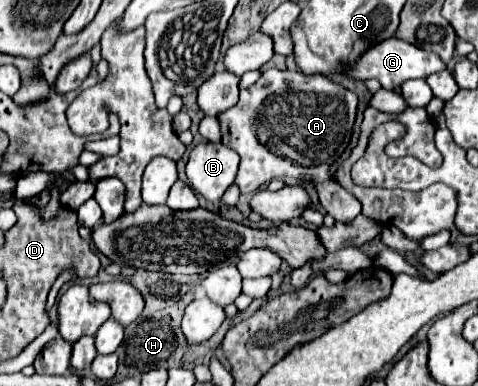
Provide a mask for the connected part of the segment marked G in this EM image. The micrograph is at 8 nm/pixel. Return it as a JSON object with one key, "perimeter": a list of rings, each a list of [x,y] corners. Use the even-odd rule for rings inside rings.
{"perimeter":[[[389,38],[387,42],[381,42],[379,46],[373,46],[371,50],[367,50],[367,54],[363,54],[363,58],[359,58],[357,70],[355,70],[355,66],[349,70],[349,76],[359,78],[359,80],[375,78],[381,82],[381,86],[385,90],[393,90],[395,86],[401,86],[405,80],[427,78],[443,68],[445,68],[445,62],[435,52],[425,52],[423,48],[417,48],[405,40]]]}

